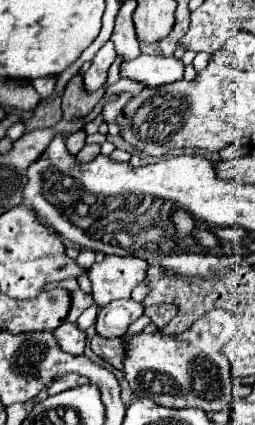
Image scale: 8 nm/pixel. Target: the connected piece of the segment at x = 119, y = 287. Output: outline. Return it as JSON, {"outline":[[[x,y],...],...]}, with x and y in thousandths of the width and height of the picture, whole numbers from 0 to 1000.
{"outline":[[[416,602],[392,621],[376,616],[345,649],[361,659],[361,701],[400,725],[463,701],[510,701],[525,673],[573,654],[580,616],[533,602],[471,607]]]}

